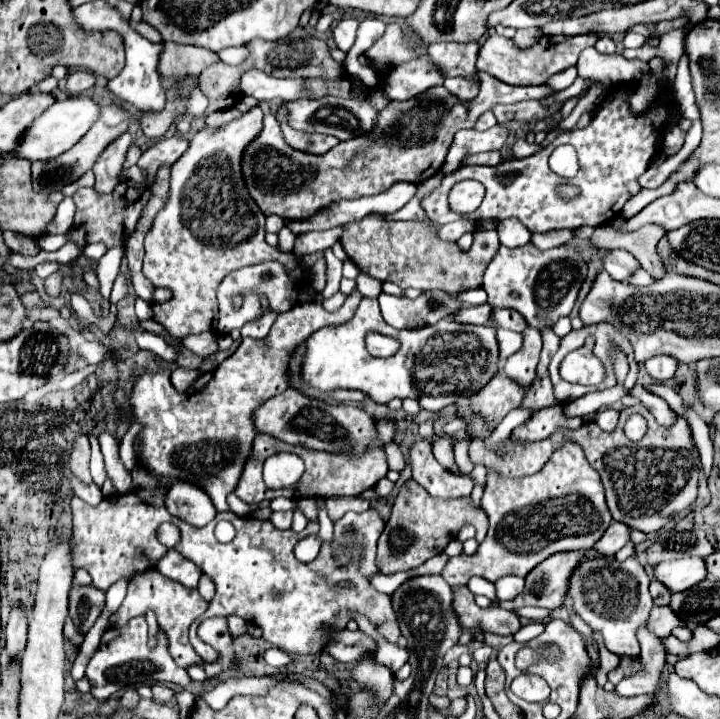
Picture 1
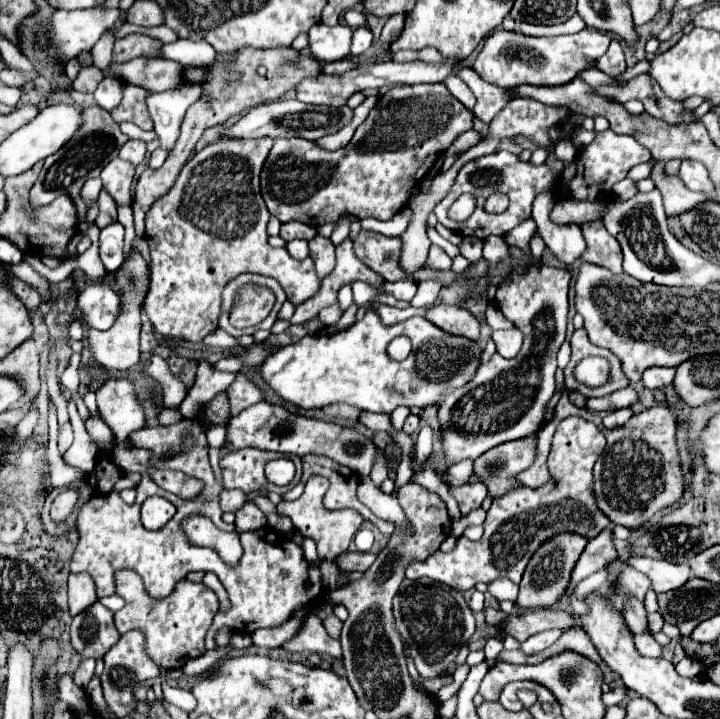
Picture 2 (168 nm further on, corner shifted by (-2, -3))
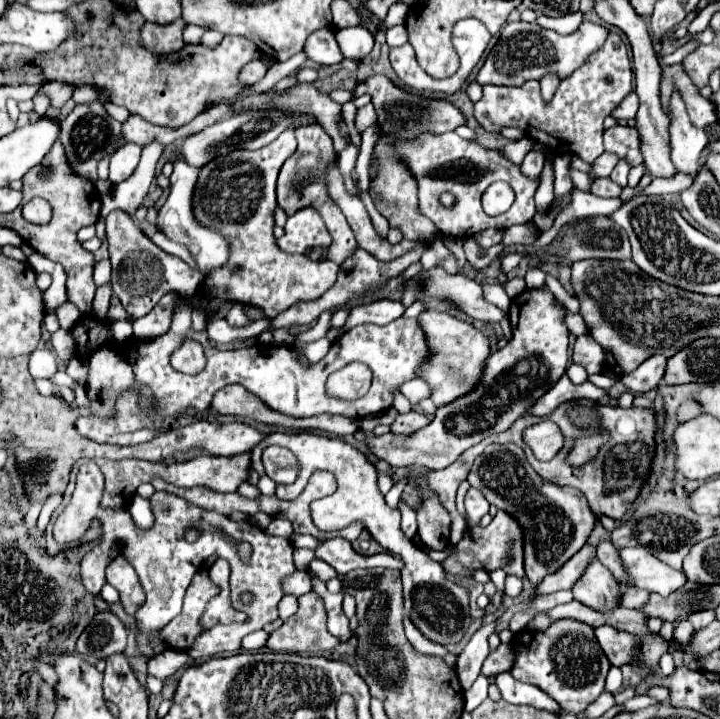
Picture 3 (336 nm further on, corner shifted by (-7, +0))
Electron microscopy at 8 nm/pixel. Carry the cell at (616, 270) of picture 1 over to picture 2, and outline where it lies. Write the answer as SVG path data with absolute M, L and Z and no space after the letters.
M585 222L583 236L587 240L587 250L583 252L581 260L591 262L603 268L609 268L613 274L621 274L623 268L623 254L617 238L613 238L603 222Z

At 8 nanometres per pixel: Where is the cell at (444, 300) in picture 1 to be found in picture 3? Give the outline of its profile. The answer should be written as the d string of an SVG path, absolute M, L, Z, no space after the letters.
M382 299L364 307L356 307L356 311L350 311L346 323L344 323L344 331L350 331L358 325L364 323L372 323L372 325L388 325L390 321L402 317L404 313L404 305L398 301L390 301L390 299Z

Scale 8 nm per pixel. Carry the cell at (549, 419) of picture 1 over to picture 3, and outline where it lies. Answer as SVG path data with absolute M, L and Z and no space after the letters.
M514 443L488 445L484 449L484 453L476 457L476 461L468 473L468 483L472 487L480 489L490 505L494 505L494 507L502 509L504 513L508 513L510 517L514 517L518 521L518 525L522 527L522 533L524 533L524 569L526 569L526 575L528 575L532 585L540 583L540 579L544 579L544 575L548 575L548 571L558 571L576 551L580 551L580 547L584 547L588 535L594 529L596 517L590 511L584 495L574 487L558 487L554 483L540 479L540 475L536 475L536 471L528 463L524 451L520 447L516 447Z

